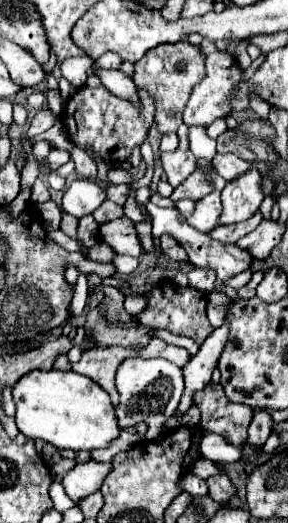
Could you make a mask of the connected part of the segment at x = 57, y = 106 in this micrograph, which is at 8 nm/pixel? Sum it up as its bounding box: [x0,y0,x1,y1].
[47,89,65,115]

